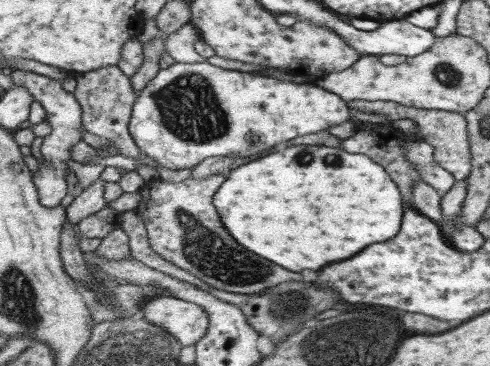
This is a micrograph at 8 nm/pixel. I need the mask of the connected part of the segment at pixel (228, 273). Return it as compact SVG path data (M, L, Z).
M224 173L197 179L188 177L179 182L165 182L159 178L147 181L138 191L139 201L133 210L144 224L151 249L207 286L229 293L257 294L283 281L299 281L299 273L289 273L243 249L223 229L212 203L213 194L223 181Z

